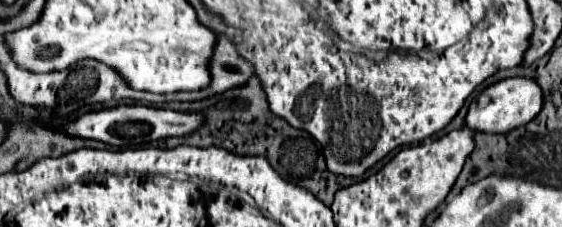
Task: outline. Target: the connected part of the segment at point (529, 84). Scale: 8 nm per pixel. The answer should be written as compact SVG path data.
M530 77L504 79L504 81L490 85L488 89L484 89L470 103L470 109L466 115L466 125L470 125L474 131L482 131L482 133L512 131L512 129L522 127L528 121L532 121L538 115L538 111L542 109L542 103L544 103L544 95L542 95L542 89L538 87L536 79L530 79Z

